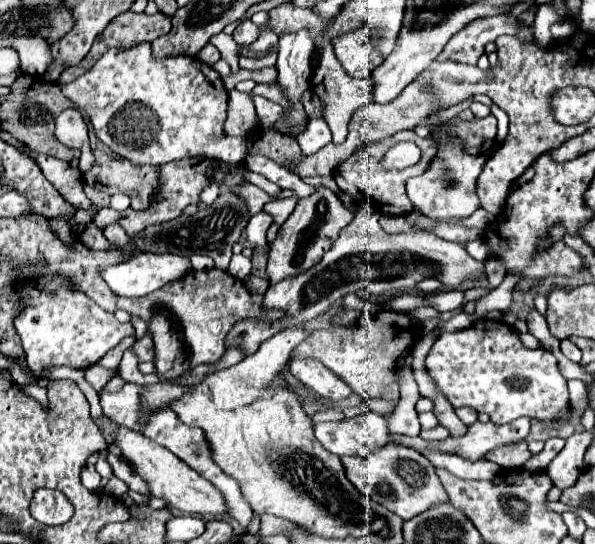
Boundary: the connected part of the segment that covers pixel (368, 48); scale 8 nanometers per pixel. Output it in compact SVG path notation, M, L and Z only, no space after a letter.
M362 26L334 42L336 58L354 78L370 78L372 70L382 62L376 44L370 42L371 34L370 26Z

